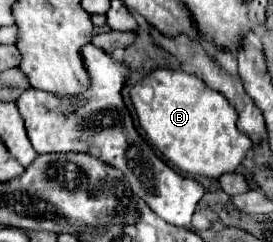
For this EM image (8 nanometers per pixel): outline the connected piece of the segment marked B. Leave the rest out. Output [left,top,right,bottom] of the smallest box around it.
[129,69,253,179]

